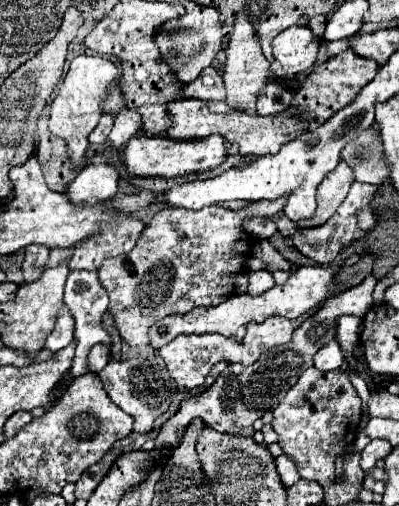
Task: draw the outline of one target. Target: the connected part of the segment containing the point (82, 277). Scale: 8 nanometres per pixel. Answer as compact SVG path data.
M72 271L68 275L66 281L66 291L64 291L64 303L70 309L70 313L74 313L74 321L76 321L76 331L74 331L74 339L76 339L76 355L74 355L74 365L72 365L72 375L84 375L88 373L88 363L86 363L86 355L88 351L96 345L96 343L106 343L110 345L110 337L108 333L102 329L100 319L104 315L104 311L108 309L108 297L106 297L106 289L102 289L100 281L98 281L98 273L96 271Z

